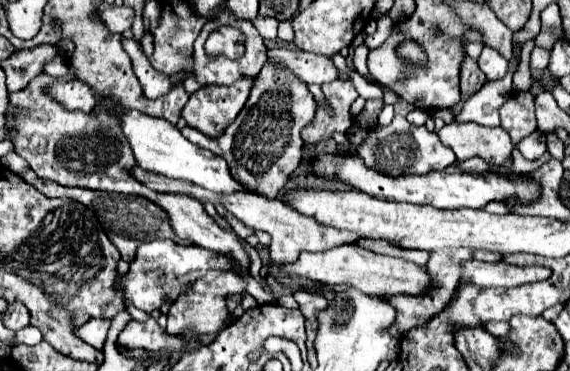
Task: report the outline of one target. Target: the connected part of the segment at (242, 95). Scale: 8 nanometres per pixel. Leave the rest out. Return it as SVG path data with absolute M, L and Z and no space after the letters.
M242 79L230 87L208 85L198 89L182 109L186 123L208 137L218 137L234 121L250 95L252 81Z

